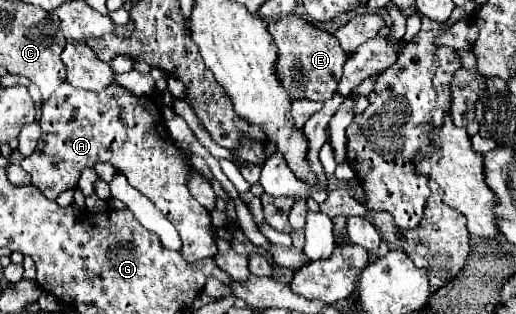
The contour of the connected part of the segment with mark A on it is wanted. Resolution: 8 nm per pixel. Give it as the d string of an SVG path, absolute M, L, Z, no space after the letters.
M62 83L54 95L42 105L42 117L40 117L42 135L38 141L36 151L30 157L22 159L22 169L32 177L32 183L42 189L42 193L48 199L56 199L62 191L68 187L76 187L82 169L94 167L96 163L110 163L120 171L128 183L138 189L142 195L146 195L162 213L164 217L176 227L182 239L182 257L190 263L202 261L202 259L214 259L218 253L216 237L212 233L212 219L198 201L194 201L192 193L188 191L188 179L192 173L192 165L188 155L176 147L174 139L170 137L166 129L166 121L160 113L160 107L150 97L136 97L124 87L110 87L104 91L82 91L74 89L68 83Z

